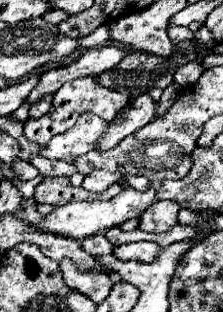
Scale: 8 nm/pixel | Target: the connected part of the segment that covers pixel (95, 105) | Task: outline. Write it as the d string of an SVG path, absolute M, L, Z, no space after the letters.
M88 76L88 78L78 78L78 80L72 80L72 82L66 82L56 94L54 94L54 110L36 118L36 120L26 120L24 122L24 136L26 140L39 144L44 147L50 141L50 138L54 138L54 134L62 134L66 130L70 130L78 116L82 112L94 112L98 114L100 118L106 118L106 120L114 120L116 114L126 106L126 96L120 94L120 92L114 92L114 90L106 90L102 86L98 86L94 82L94 76Z

